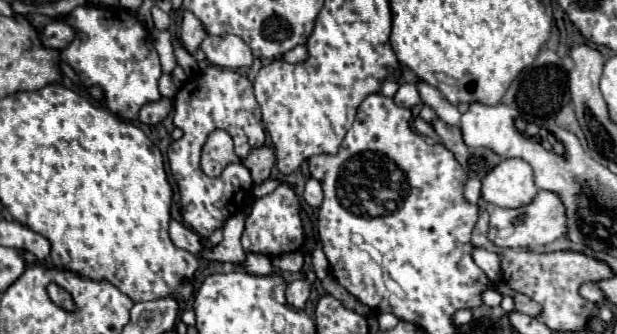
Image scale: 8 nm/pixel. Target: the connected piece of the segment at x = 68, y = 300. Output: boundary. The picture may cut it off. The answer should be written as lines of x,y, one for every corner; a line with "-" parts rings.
50,282
46,290
48,290
50,300
52,300
56,306
62,306
62,308
67,311
72,311
76,308
72,296
66,292
64,288
58,286
56,282

